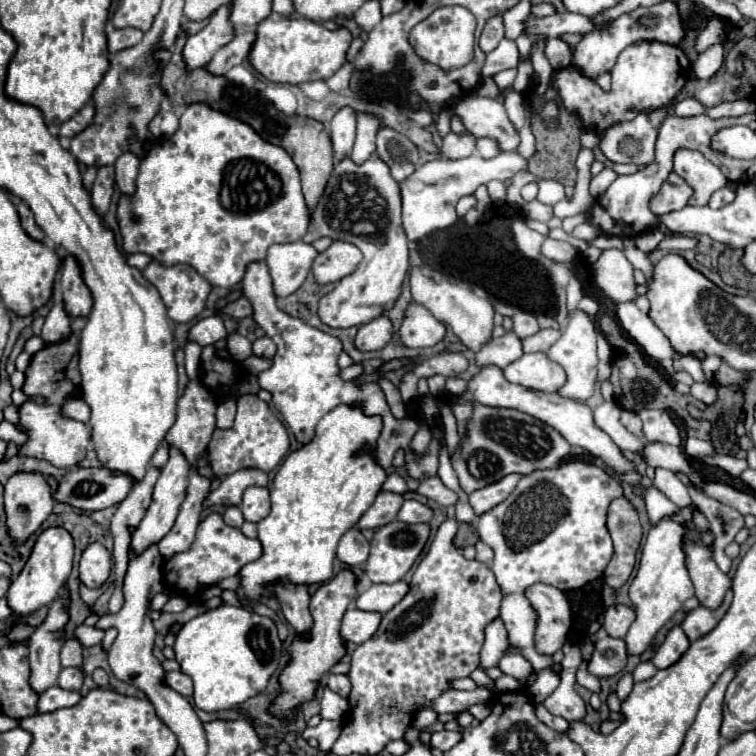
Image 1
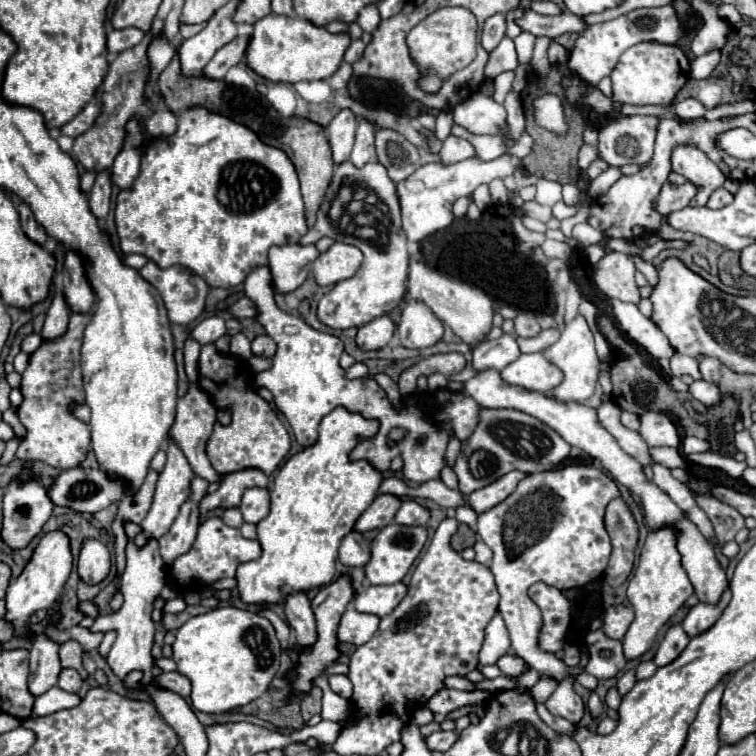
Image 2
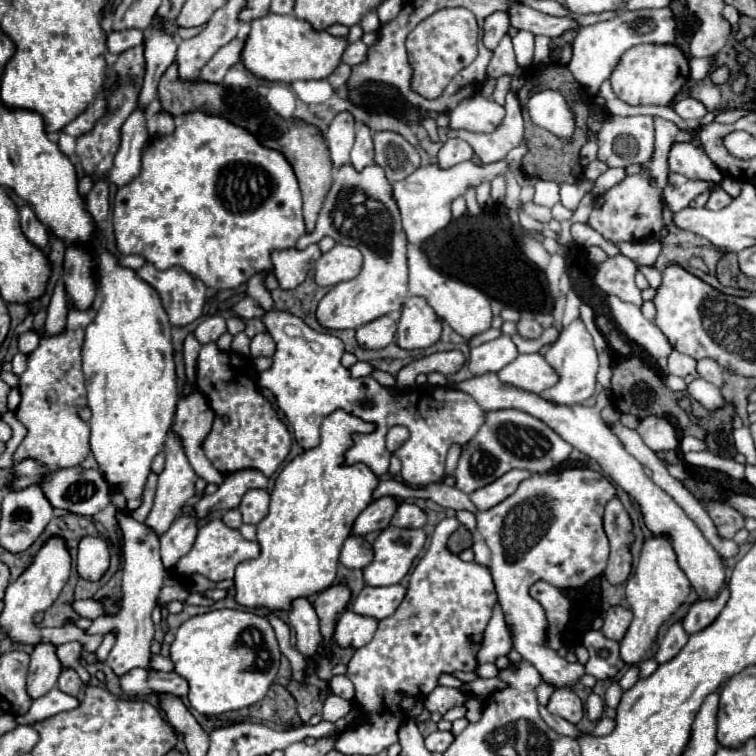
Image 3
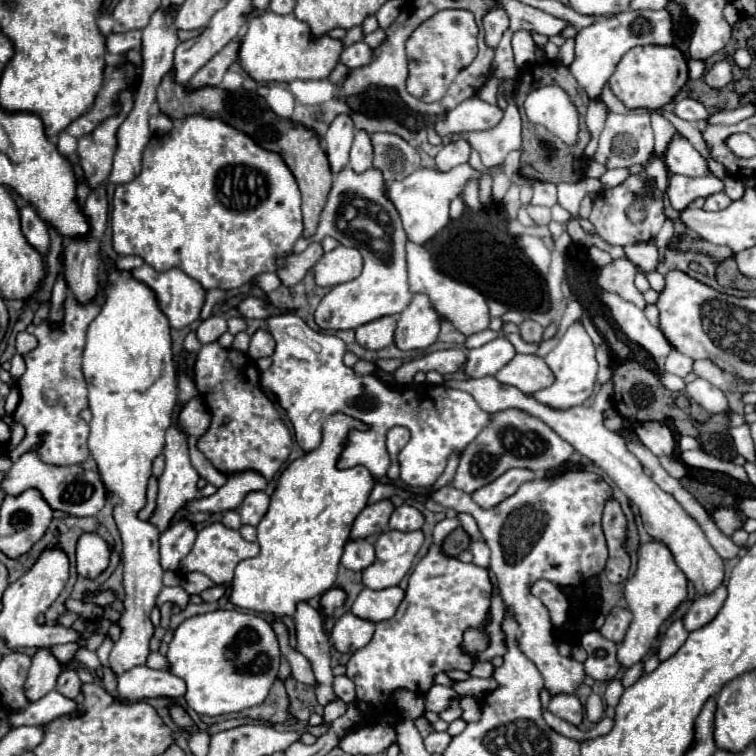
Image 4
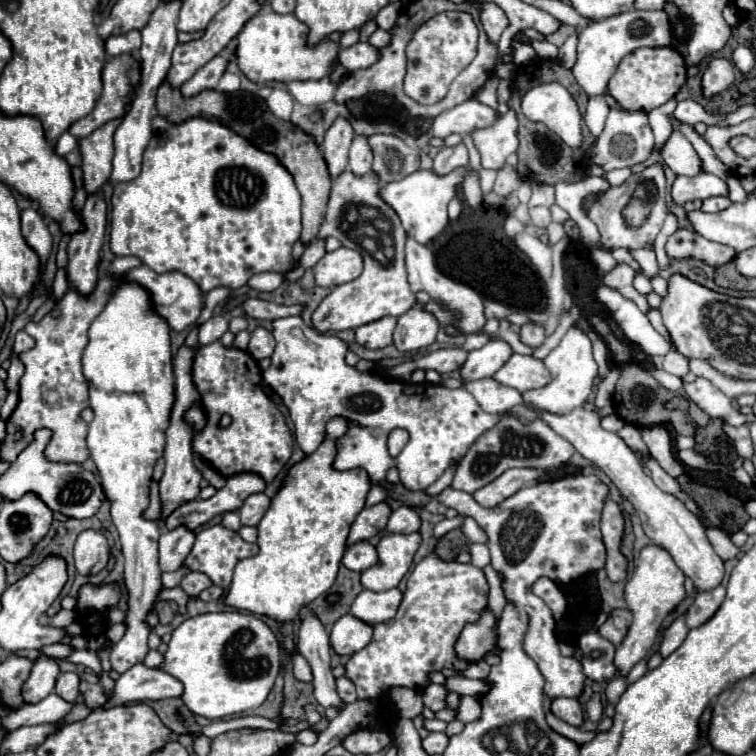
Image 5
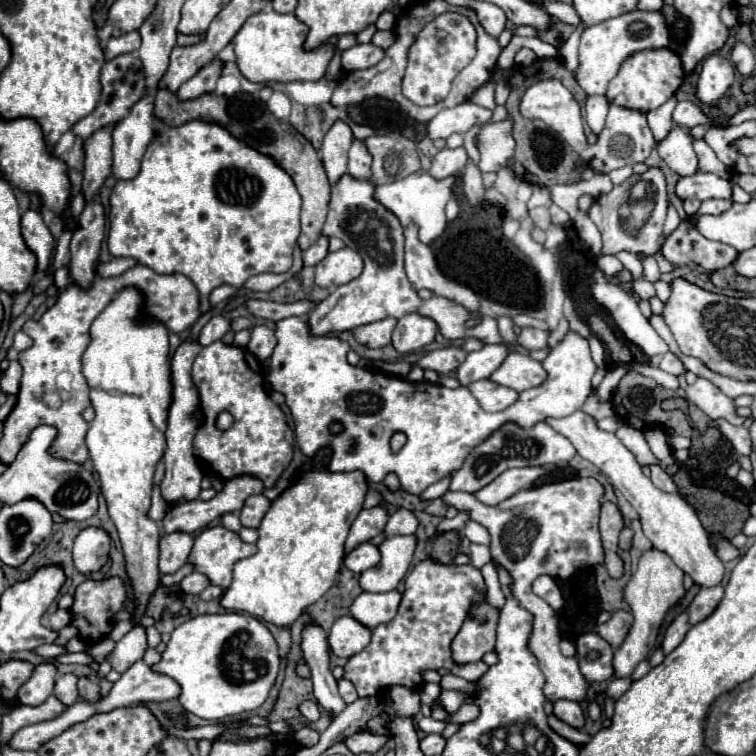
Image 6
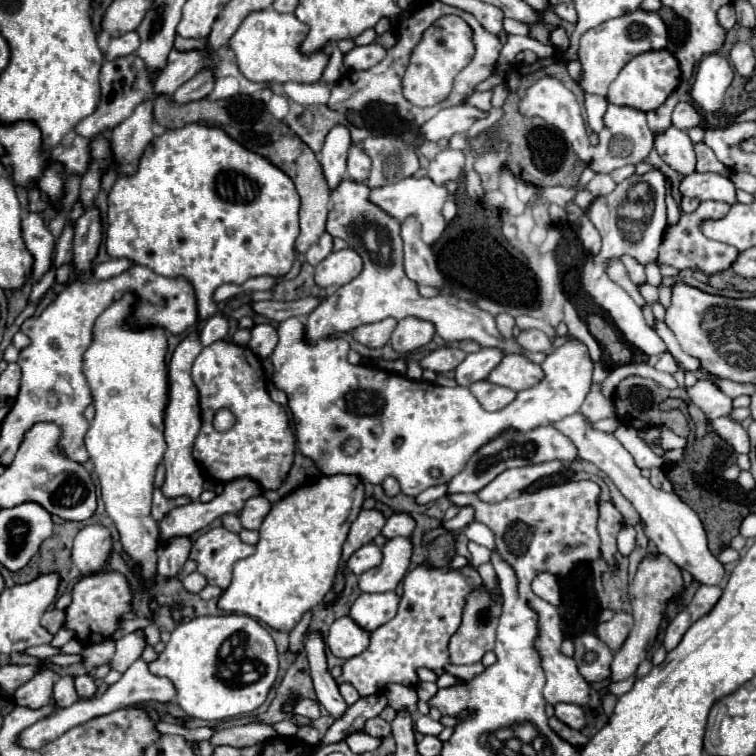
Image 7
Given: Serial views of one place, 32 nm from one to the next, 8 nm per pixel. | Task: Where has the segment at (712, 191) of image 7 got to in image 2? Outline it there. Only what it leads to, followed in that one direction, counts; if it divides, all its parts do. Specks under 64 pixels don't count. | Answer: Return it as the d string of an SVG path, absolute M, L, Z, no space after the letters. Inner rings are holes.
M670 172L668 176L668 182L664 184L660 196L658 196L658 202L656 202L656 208L662 212L662 214L670 214L670 212L676 212L676 210L682 210L690 204L690 200L698 194L698 186L692 184L690 180L686 180L684 176L680 174L674 174Z

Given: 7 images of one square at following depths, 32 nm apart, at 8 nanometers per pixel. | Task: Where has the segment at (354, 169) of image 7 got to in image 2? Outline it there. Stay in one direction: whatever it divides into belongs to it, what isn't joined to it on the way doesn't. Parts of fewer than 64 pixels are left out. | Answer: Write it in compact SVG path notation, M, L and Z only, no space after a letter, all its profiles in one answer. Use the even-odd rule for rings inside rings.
M358 120L358 130L356 130L356 144L352 148L350 162L356 168L362 168L368 162L376 160L376 150L374 150L374 124L368 120Z

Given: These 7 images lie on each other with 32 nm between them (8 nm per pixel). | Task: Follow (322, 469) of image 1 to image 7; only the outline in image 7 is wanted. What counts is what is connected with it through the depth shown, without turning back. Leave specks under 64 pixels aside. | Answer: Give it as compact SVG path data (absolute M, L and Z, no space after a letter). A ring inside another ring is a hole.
M322 476L316 484L302 486L290 496L286 496L280 504L276 504L260 528L260 542L256 544L256 552L234 564L232 584L218 598L218 608L224 612L246 614L260 624L266 624L272 630L290 632L300 618L316 608L324 596L332 590L334 576L338 570L342 544L350 530L350 524L356 520L364 502L364 484L358 476Z

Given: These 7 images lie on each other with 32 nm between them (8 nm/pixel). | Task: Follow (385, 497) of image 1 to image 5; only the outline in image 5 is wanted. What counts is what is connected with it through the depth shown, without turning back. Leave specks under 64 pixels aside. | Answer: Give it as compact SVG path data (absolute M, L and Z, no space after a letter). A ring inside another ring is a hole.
M380 502L372 508L364 508L352 528L350 528L350 536L348 536L348 542L346 546L352 546L356 542L362 542L362 540L368 540L380 532L386 530L386 522L388 522L388 516L390 516L390 506L386 502Z

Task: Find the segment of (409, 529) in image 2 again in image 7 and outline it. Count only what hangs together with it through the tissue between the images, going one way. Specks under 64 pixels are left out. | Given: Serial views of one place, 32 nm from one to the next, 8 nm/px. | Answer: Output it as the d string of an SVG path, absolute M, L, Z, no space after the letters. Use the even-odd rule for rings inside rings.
M392 538L382 546L384 560L378 568L372 568L360 576L362 592L390 592L398 586L408 570L408 562L412 556L410 538Z

